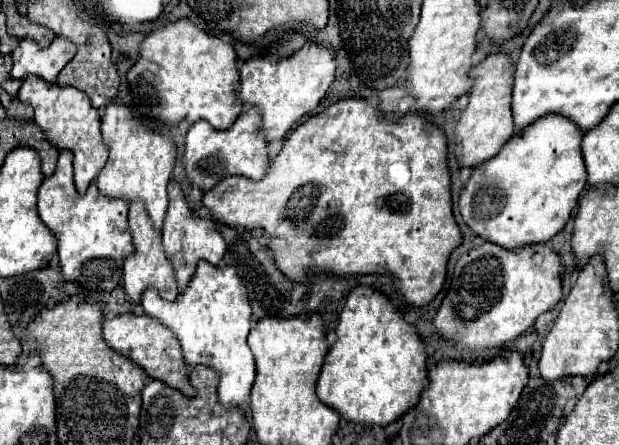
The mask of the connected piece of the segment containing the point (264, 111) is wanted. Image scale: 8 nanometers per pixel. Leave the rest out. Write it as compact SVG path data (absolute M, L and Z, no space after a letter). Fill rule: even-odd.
M299 32L285 36L267 56L251 58L239 70L239 98L245 106L257 108L263 118L263 136L265 140L281 140L289 134L289 130L307 116L321 98L327 94L333 78L335 78L335 60L331 58L331 50L327 46L317 46L309 42Z

